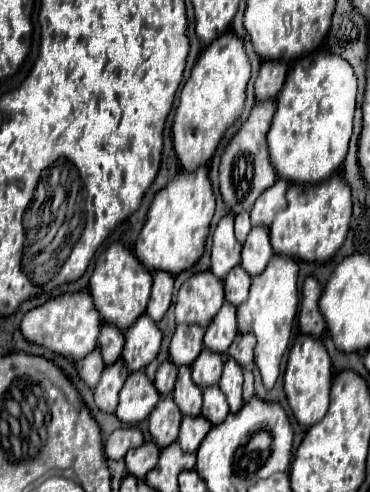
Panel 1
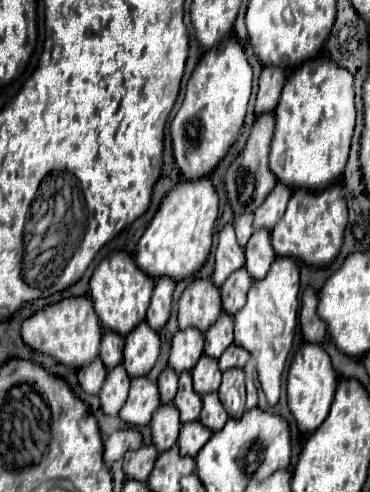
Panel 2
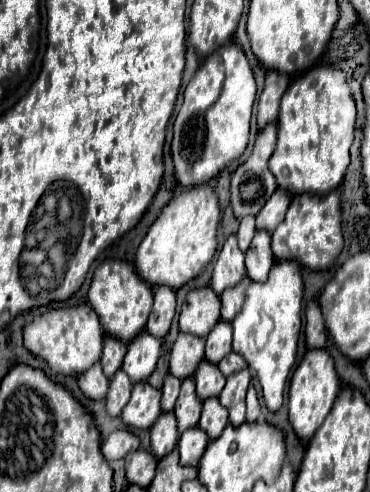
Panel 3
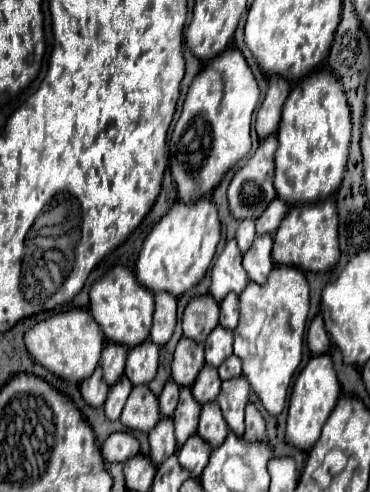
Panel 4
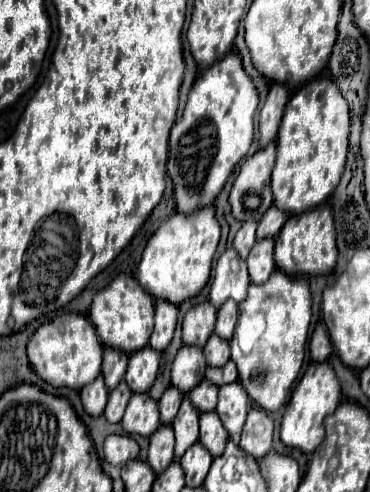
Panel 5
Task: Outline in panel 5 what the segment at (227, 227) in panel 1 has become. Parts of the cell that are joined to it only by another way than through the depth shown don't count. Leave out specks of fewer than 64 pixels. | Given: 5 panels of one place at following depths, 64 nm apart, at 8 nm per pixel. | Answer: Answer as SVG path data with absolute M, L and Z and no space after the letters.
M226 248L216 260L214 280L210 290L210 302L220 308L228 298L240 302L250 284L246 262L236 254L234 248Z

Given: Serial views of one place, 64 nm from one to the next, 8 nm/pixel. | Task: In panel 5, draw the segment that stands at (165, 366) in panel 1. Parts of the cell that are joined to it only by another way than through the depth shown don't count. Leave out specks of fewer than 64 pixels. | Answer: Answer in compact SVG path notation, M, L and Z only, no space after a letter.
M168 386L166 392L162 394L158 406L160 406L160 420L162 424L172 424L178 408L180 408L180 400L182 400L182 394L178 388L174 386Z

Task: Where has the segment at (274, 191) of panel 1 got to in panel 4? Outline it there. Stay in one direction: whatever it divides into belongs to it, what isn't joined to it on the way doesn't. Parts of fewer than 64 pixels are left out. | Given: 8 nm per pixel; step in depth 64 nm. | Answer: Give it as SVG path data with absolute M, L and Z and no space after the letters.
M278 196L268 204L268 208L264 210L264 214L256 220L256 234L274 234L276 228L280 226L280 222L284 220L286 212L288 212L288 204L284 200L280 200Z

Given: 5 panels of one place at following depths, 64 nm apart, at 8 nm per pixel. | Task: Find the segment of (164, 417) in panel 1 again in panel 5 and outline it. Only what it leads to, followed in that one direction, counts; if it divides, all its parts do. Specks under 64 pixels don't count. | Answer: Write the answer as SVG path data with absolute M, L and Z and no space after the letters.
M162 424L150 436L150 450L148 450L148 464L156 474L160 474L174 458L174 432L168 424Z

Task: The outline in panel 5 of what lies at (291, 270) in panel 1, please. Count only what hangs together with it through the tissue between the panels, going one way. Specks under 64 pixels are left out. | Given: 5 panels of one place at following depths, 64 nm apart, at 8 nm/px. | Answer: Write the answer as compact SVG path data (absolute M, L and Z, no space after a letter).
M276 268L270 276L270 280L266 280L264 284L250 284L248 292L246 292L246 300L242 300L238 304L238 326L236 332L232 336L232 360L238 366L238 374L240 374L240 382L244 384L248 396L262 406L266 412L276 412L284 406L288 392L300 372L302 360L304 360L304 346L306 346L306 338L308 338L308 326L310 326L310 288L306 284L304 278L298 276L288 276L286 272L282 272L280 268Z

